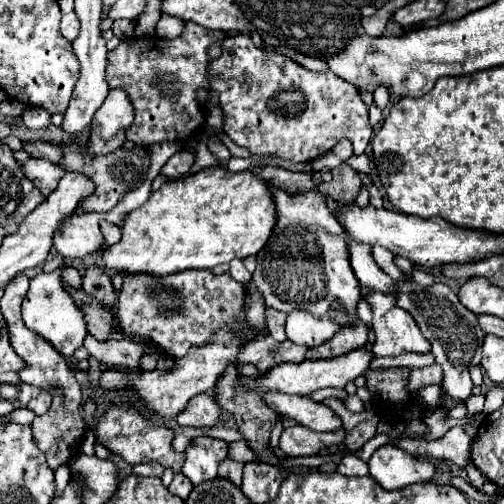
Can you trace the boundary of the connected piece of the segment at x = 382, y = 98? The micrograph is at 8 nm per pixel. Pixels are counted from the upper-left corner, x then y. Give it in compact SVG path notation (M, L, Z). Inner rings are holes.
M378 86L373 92L374 103L383 110L389 103L389 91L385 86Z

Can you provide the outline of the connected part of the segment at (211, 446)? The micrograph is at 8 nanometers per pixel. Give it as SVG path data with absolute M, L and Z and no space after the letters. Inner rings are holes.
M202 436L202 438L194 438L184 454L186 460L182 472L190 478L194 486L198 486L200 482L212 480L216 476L216 468L220 460L228 454L228 444L224 440Z

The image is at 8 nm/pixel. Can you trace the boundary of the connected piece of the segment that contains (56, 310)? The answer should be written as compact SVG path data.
M62 264L54 272L36 274L30 280L30 290L22 302L22 318L30 330L44 336L62 356L72 356L74 350L82 346L88 332L86 332L86 322L84 322L82 310L76 306L70 292L62 284L62 270L64 268L66 266Z

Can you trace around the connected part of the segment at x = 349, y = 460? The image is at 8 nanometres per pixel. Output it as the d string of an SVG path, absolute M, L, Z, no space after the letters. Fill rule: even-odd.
M348 454L338 464L338 472L344 476L364 476L364 474L368 474L368 466L360 458L356 458L354 454Z

